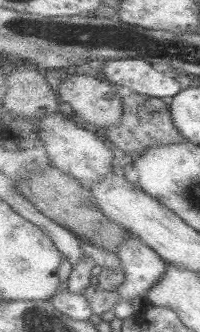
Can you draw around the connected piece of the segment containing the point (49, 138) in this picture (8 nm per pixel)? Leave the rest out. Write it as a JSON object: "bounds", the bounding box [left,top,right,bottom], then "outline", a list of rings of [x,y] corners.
{"bounds":[33,112,117,188],"outline":[[[62,112],[44,117],[42,122],[34,122],[33,124],[36,124],[40,129],[41,137],[46,142],[52,164],[66,171],[66,173],[74,175],[87,187],[90,188],[96,181],[100,181],[102,177],[106,177],[117,169],[112,166],[114,150],[112,150],[112,146],[106,144],[106,137],[103,138],[102,133],[83,128],[82,125],[76,124],[72,118],[68,118]]]}

